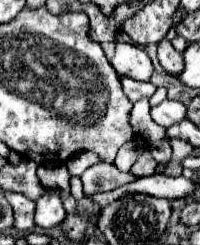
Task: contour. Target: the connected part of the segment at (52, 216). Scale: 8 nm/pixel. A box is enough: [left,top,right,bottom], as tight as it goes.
[34,189,66,229]

